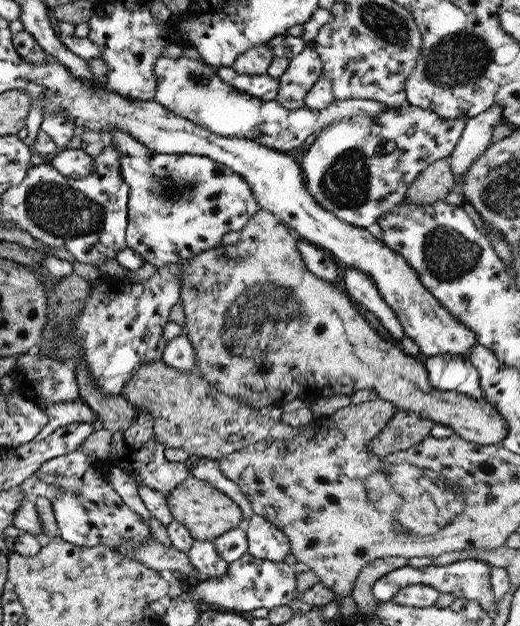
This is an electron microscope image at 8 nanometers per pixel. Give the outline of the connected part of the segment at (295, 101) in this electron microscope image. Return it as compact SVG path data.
M310 43L289 60L288 68L277 78L278 90L273 101L294 110L305 106L305 94L321 75L321 62Z

